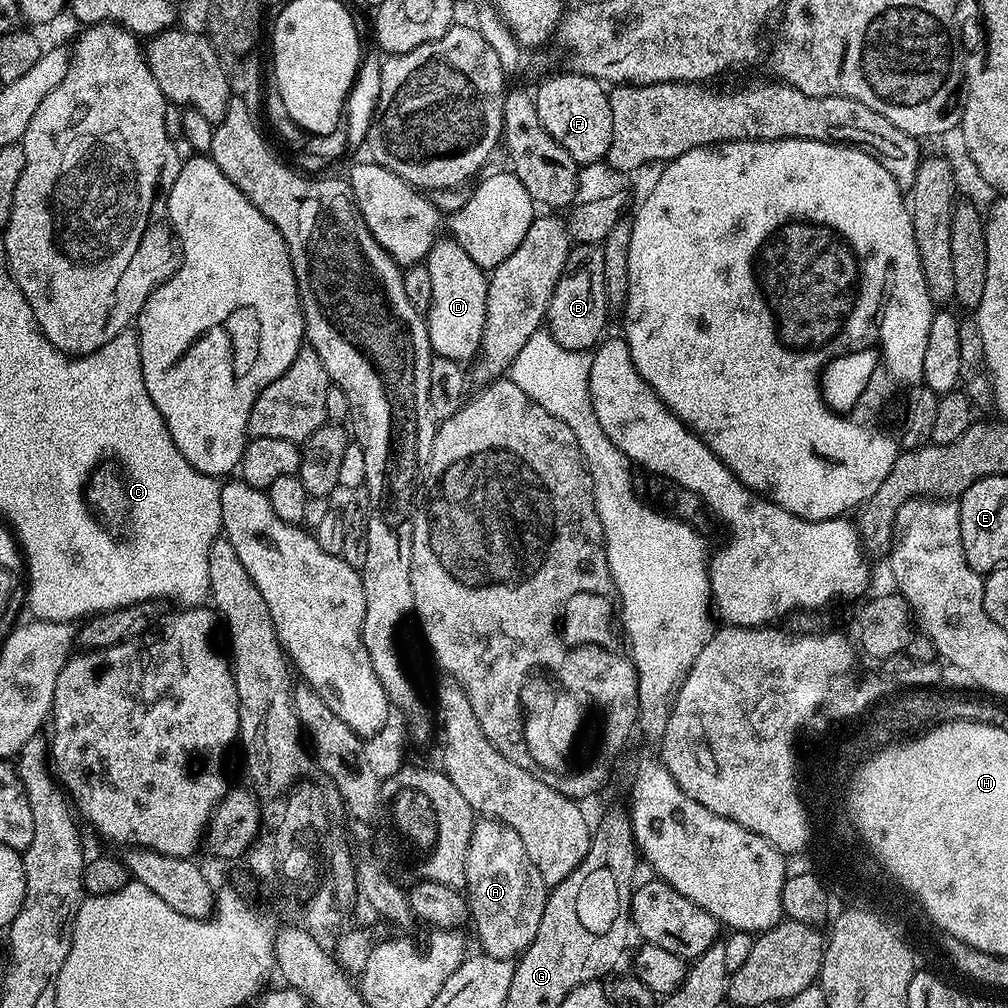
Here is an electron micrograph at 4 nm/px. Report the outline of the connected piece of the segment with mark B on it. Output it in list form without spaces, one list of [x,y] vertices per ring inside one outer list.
[[[576,244],[568,253],[567,267],[571,270],[565,271],[549,300],[546,331],[552,335],[554,342],[558,342],[558,346],[566,346],[566,350],[588,352],[595,349],[605,335],[604,327],[610,315],[601,245]]]

